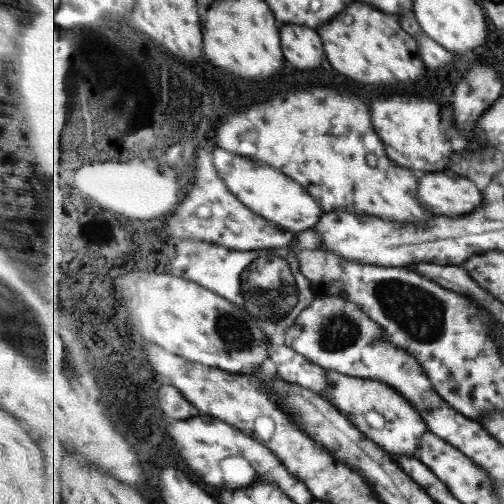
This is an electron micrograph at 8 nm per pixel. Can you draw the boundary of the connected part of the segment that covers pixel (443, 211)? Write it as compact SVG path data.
M446 173L427 174L419 180L419 200L435 215L469 215L482 208L486 197L484 190L479 190L475 182L466 177Z

